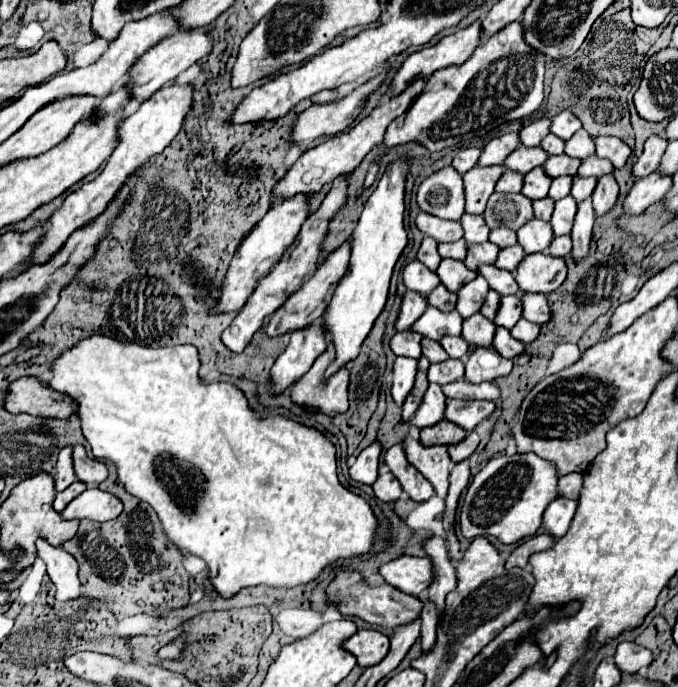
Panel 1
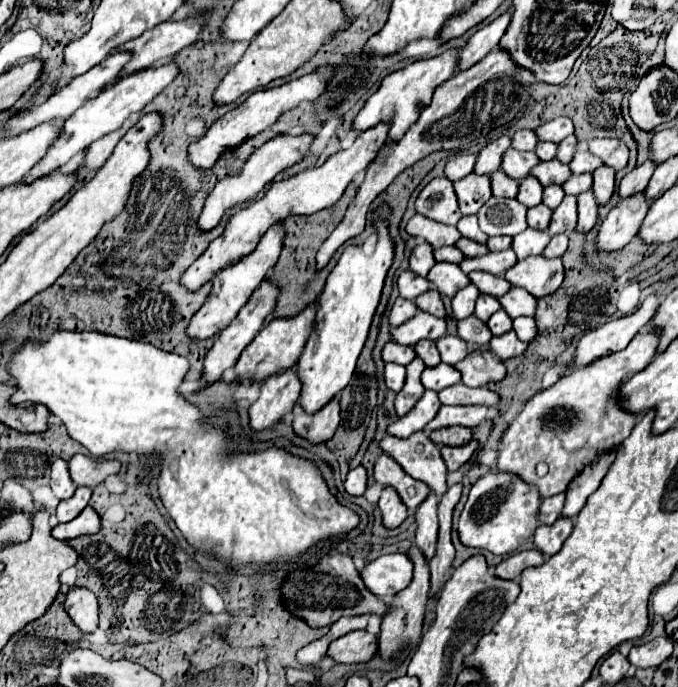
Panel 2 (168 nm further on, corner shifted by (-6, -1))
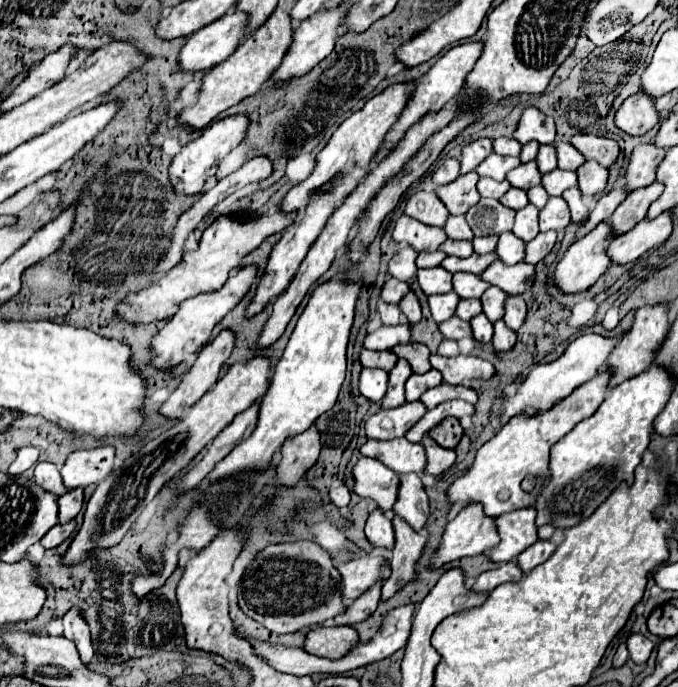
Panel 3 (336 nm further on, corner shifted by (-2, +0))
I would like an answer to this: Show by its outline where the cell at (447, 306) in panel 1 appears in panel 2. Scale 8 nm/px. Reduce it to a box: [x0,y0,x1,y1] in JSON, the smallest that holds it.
[414,289,444,317]

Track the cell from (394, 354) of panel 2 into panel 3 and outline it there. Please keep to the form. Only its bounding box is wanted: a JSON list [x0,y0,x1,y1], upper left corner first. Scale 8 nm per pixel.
[360,350,398,372]

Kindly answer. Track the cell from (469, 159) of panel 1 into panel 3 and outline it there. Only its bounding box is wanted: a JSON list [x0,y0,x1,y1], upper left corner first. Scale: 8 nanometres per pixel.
[432,158,460,186]

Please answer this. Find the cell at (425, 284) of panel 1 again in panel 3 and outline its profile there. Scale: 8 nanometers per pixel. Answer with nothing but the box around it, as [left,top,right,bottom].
[382,278,410,304]

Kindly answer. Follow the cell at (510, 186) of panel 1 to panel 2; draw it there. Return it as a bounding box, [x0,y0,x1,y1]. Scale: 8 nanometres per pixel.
[490,171,518,197]

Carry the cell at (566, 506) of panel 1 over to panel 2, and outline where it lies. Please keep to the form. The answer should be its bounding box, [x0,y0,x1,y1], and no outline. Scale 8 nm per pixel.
[534,519,572,555]

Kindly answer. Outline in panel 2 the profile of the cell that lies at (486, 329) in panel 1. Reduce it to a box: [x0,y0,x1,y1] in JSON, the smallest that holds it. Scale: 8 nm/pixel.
[458,315,492,345]

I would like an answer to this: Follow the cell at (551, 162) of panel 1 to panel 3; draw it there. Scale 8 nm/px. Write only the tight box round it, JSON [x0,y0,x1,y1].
[506,162,542,188]

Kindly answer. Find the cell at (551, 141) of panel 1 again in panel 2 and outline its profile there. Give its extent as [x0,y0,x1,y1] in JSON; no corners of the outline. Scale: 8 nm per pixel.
[534,141,556,161]

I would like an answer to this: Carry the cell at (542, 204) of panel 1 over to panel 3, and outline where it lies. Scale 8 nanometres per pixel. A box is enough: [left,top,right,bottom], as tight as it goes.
[512,204,540,242]

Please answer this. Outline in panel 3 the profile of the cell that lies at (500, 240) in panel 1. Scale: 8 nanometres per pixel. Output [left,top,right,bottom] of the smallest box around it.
[472,236,498,254]

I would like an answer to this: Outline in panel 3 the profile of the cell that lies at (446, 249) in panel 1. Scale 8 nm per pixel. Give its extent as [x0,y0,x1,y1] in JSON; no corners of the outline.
[416,250,446,268]

